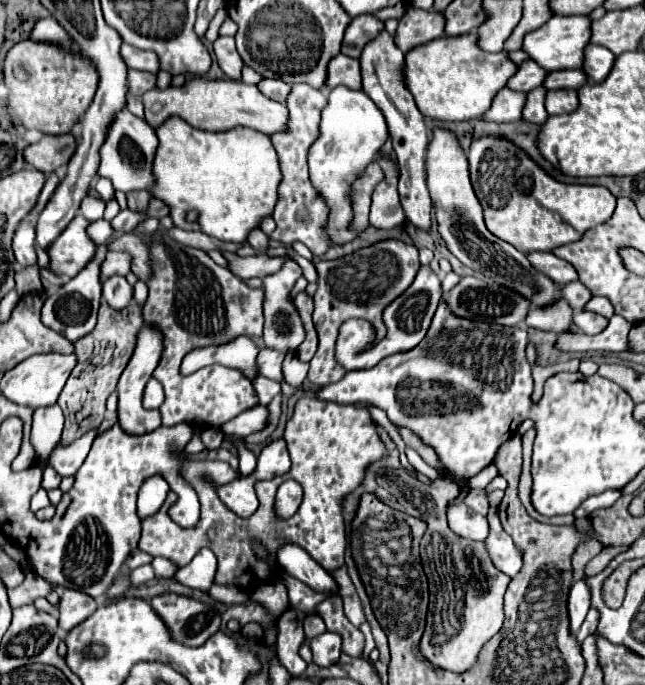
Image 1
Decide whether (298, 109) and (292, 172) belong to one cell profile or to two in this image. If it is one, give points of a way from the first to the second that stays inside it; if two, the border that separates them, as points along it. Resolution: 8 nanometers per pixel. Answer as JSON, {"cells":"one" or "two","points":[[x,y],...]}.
{"cells":"one","points":[[299,166]]}

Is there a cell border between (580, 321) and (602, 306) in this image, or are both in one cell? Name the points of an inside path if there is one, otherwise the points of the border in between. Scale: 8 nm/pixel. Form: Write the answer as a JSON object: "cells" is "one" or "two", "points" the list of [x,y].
{"cells":"two","points":[[586,309],[591,312],[596,312],[597,314],[600,314],[601,316],[604,316],[605,318],[609,319]]}

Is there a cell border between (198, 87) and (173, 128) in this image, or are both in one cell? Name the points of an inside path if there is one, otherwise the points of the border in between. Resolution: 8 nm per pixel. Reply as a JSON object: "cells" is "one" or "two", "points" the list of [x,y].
{"cells":"two","points":[[155,129],[159,128],[163,122],[166,122],[173,116],[182,118],[187,124],[195,128],[213,132],[230,130],[239,126]]}

